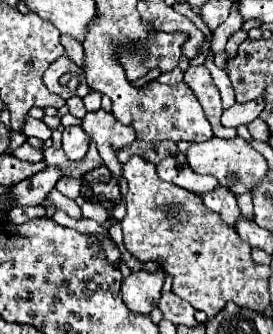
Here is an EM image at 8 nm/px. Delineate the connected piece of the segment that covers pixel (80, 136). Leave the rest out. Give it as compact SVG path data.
M68 126L64 128L64 138L62 138L62 148L70 160L82 160L88 152L90 138L80 126Z

